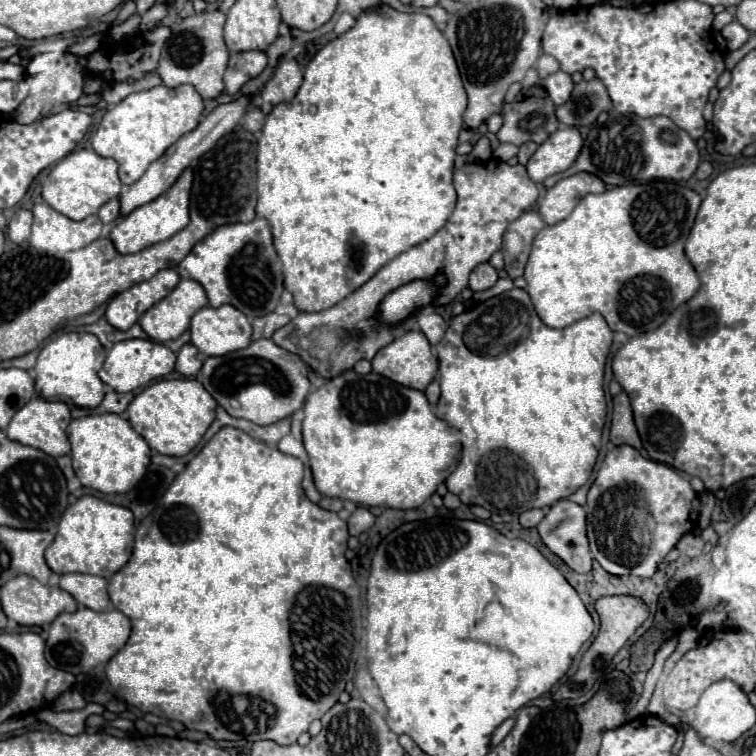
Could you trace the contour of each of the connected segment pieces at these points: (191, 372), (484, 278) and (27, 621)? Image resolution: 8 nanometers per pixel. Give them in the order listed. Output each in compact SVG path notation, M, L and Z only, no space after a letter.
M187 343L177 353L177 371L185 377L195 377L203 367L203 361L205 361L205 355L195 345Z
M481 263L479 267L475 267L475 269L471 271L469 289L471 289L471 291L485 291L485 289L493 287L497 279L499 279L497 271L495 271L489 263Z
M19 575L1 587L1 607L9 619L17 621L19 625L33 627L33 625L51 623L61 613L77 611L77 601L63 589L43 585L35 577L29 577L29 575Z

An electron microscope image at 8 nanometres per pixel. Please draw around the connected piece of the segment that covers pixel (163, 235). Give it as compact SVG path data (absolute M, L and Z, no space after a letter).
M187 167L179 179L163 193L159 195L155 201L137 207L135 211L131 211L127 217L119 219L109 237L115 243L119 253L137 253L157 241L165 241L167 237L175 235L177 231L181 231L187 223L189 223L189 195L191 195L191 185L193 185L193 169Z

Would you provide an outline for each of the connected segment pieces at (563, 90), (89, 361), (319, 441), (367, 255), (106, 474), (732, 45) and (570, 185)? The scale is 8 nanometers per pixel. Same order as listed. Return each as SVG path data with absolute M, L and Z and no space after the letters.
M557 71L549 77L545 77L541 81L541 87L549 93L551 101L555 105L563 105L569 97L571 97L571 91L573 91L573 81L571 81L571 75L563 73L563 71Z
M63 333L49 341L35 363L33 379L35 391L43 399L69 399L77 407L95 409L105 397L105 383L99 379L99 367L103 367L105 349L91 333Z
M345 371L307 395L303 405L303 445L321 495L349 499L367 507L385 505L393 509L423 505L437 485L455 471L461 457L457 431L433 415L425 393L393 383L373 371L369 375Z
M379 7L379 9L369 9L365 13L361 13L357 17L357 23L355 27L351 27L347 33L339 35L337 39L329 41L321 51L317 51L317 55L307 63L305 67L305 77L303 77L303 83L301 87L297 89L297 95L287 101L287 103L279 103L265 119L265 125L263 125L263 131L261 131L261 137L259 137L259 143L257 143L257 149L255 149L255 191L259 195L259 201L255 203L255 219L257 217L263 217L269 221L271 225L271 231L273 231L273 245L275 245L275 251L281 259L281 265L283 265L283 275L285 275L285 289L291 291L293 295L293 303L301 309L301 311L325 311L329 307L333 307L335 303L339 303L341 299L345 299L349 293L353 293L357 287L361 287L365 281L369 281L385 263L389 263L391 259L395 259L399 253L411 249L413 245L419 245L423 241L427 241L429 237L433 237L443 225L445 221L449 219L453 207L455 207L455 189L453 189L453 161L455 161L455 147L457 147L457 137L459 137L459 131L463 127L463 113L467 109L467 95L465 95L465 89L463 89L463 83L461 83L461 75L459 75L459 69L457 69L457 63L455 63L455 57L453 57L453 51L445 39L445 35L435 27L433 19L423 15L423 13L399 13L391 7Z
M103 413L73 419L67 427L67 435L71 443L73 471L83 487L101 493L127 493L147 473L151 449L145 439L121 415Z
M731 21L729 25L725 25L723 31L721 31L721 35L725 37L727 47L729 47L731 51L733 51L733 49L739 49L741 45L745 45L745 43L749 41L749 37L751 37L751 33L749 33L741 23L737 23L737 21Z
M575 173L553 185L543 201L539 203L539 213L547 225L555 225L571 215L575 203L589 193L603 193L607 187L597 175Z

